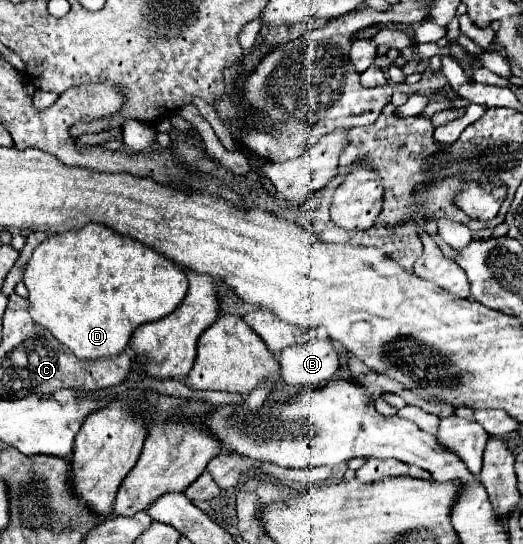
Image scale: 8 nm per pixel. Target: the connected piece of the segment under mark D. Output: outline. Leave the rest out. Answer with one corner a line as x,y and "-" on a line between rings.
87,224
77,232
71,230
49,236
33,250
23,282
29,290
29,312
33,322
47,328
79,360
99,360
121,354
129,346
135,328
171,314
187,292
185,272
173,260
101,224

